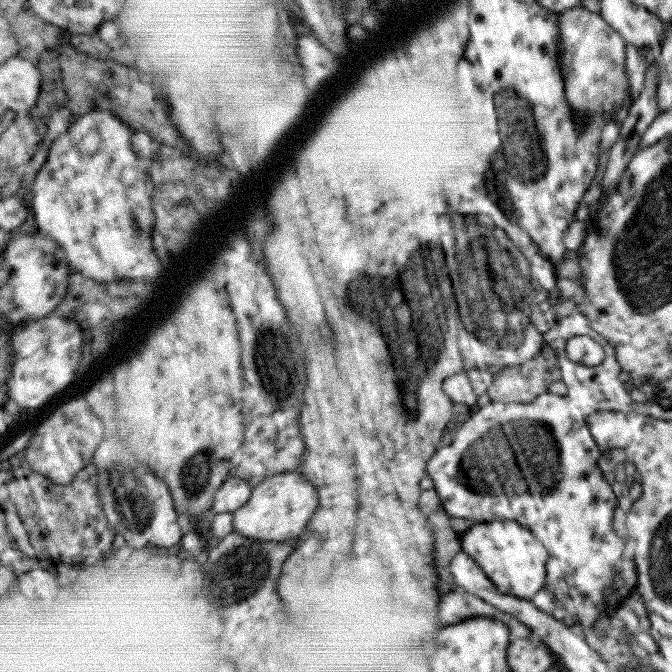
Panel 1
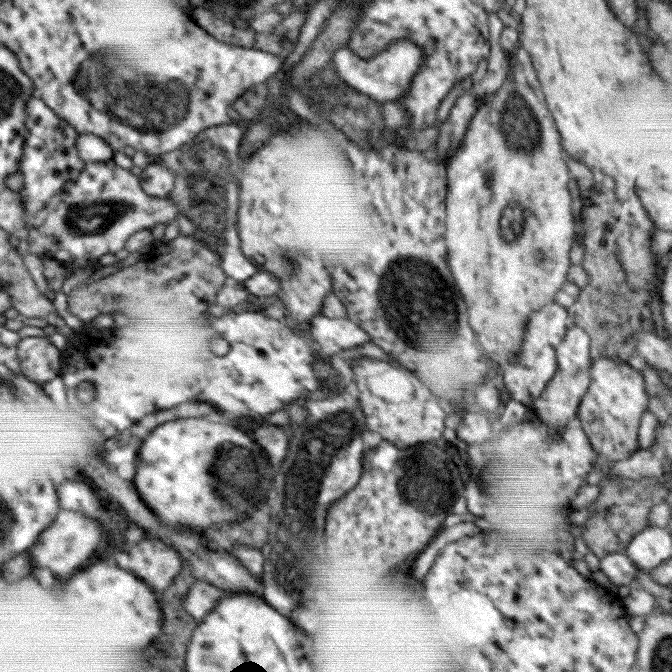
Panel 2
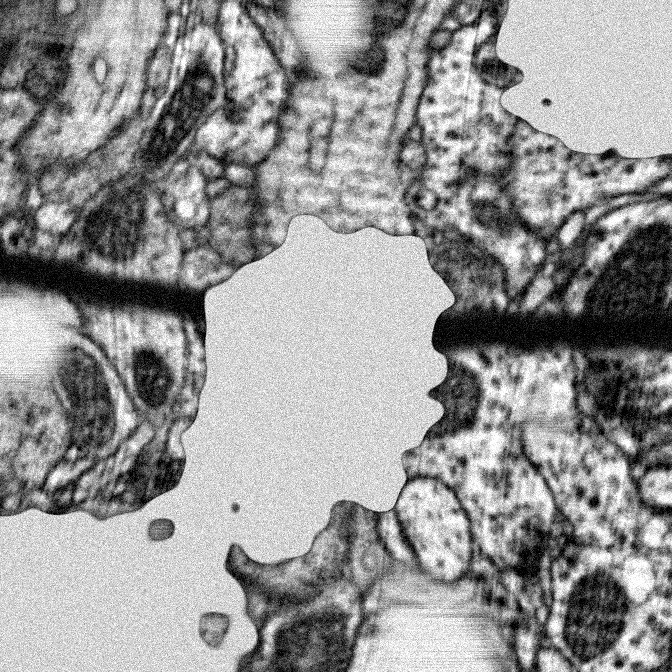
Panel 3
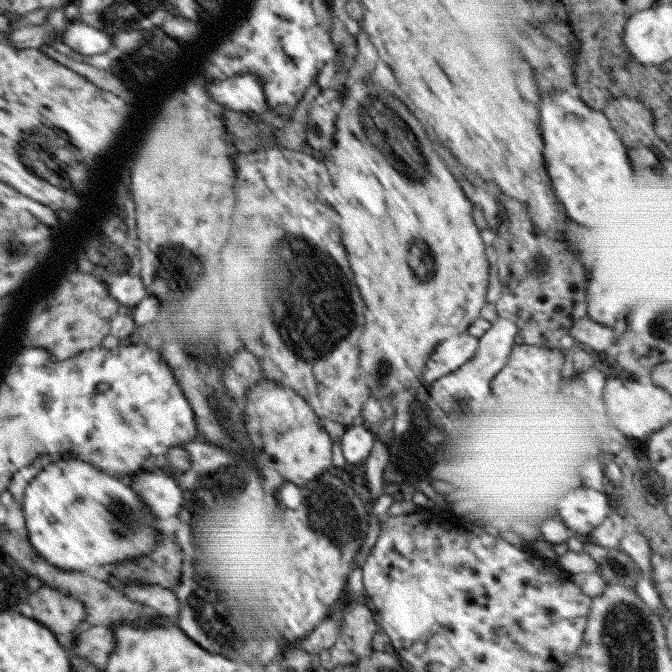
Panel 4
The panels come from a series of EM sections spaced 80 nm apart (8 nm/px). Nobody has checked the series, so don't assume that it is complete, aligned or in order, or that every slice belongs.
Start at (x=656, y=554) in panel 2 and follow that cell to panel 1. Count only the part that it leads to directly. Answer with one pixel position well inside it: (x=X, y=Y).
(x=42, y=588)

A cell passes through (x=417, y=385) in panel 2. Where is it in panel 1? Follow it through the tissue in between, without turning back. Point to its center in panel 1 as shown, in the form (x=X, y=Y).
(x=280, y=504)

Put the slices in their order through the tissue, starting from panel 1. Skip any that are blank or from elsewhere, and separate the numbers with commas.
1, 3, 4, 2

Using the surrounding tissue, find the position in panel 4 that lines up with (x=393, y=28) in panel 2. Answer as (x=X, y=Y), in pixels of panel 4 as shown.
(x=236, y=46)

